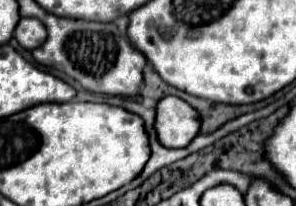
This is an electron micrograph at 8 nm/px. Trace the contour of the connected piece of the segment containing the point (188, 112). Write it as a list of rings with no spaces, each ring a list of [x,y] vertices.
[[[167,95],[157,103],[155,131],[161,145],[177,149],[187,147],[187,143],[199,133],[199,113],[179,97]]]

